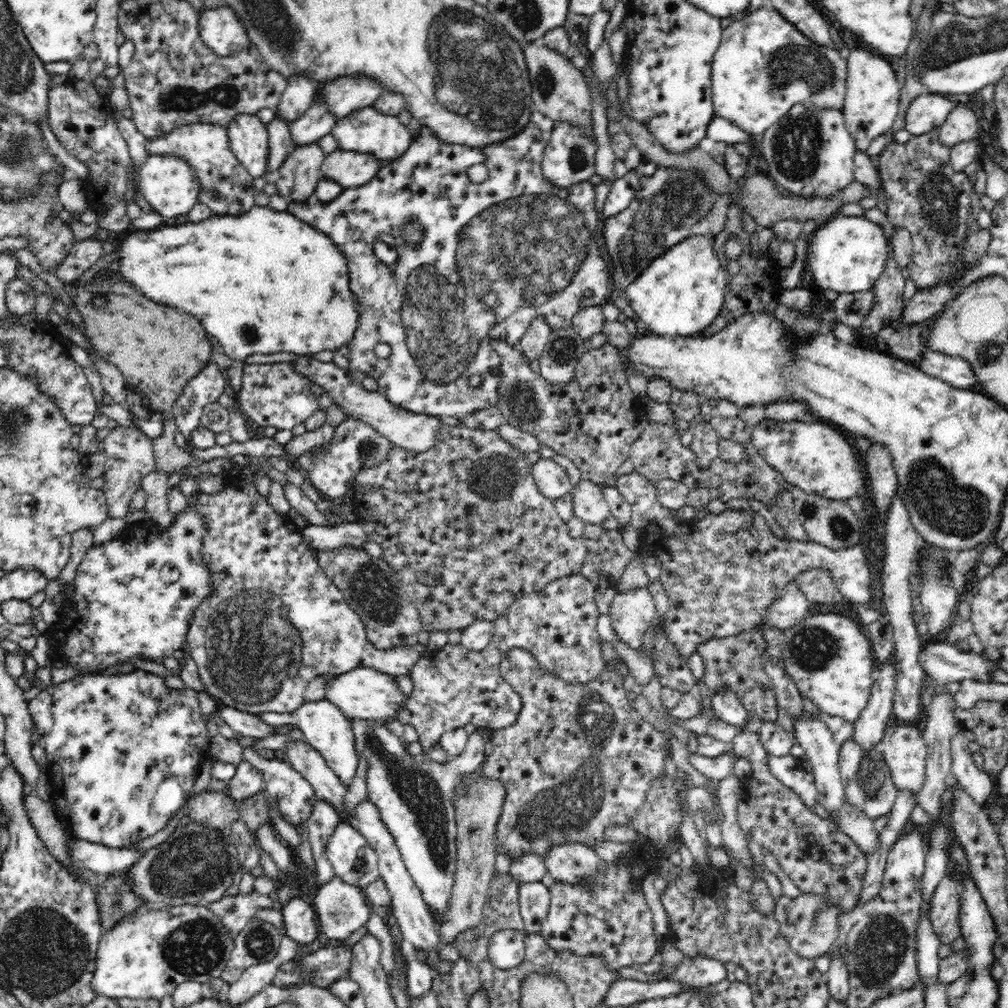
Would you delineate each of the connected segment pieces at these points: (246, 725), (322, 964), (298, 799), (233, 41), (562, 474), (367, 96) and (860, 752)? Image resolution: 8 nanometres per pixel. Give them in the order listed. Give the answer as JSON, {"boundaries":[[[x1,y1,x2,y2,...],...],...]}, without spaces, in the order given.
{"boundaries":[[[218,705,217,711,219,711,222,720,234,732,242,734,242,736,250,736,250,738,259,740,279,734,277,726,267,724,260,716,220,705]],[[351,947,321,948,309,955,301,955,303,974,313,974,314,984,328,989,333,982,340,979,350,979,351,966,355,956]],[[249,747,243,748,243,760,258,767,263,776,263,790,274,798,291,824,304,824,317,801,310,783,292,765,279,759,263,758]],[[220,6,199,15,199,33,206,46,220,56,230,56,251,42,232,7]],[[541,458,533,464,533,477,539,491,553,501,573,490,566,471,552,459]],[[344,75,340,79,334,79,332,84,320,92,337,119,360,108,373,106,382,94,386,94,386,89,380,80,360,75]],[[848,738,840,745,839,771,848,799,858,810,873,819,889,814,899,790,893,783,883,753,874,748,865,750,853,738]]]}

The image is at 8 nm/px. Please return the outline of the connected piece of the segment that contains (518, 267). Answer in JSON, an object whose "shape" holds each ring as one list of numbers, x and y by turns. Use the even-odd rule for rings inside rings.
{"shape":[[530,122,520,132,516,132,515,136,483,148,472,148,466,145,454,145,440,141,436,134,427,127,418,126,418,134,419,136,416,138,412,136,410,147,402,156,397,160,382,163,380,170,370,182,364,183,362,186,356,186,356,188,344,189,334,200,328,202,320,202,313,197,307,197,306,200,291,200,287,204,288,208,285,212,312,226,312,229,328,235,328,238,332,239,332,243,338,247,338,251,346,261,348,277,350,277,348,285,350,285,350,290,358,301,358,326,354,330,352,340,347,344,349,369,360,376,371,374,378,383,378,391,382,394,382,397,401,409,438,418,451,416,454,419,462,420,479,410,499,406,497,390,501,385,501,375,498,370,502,359,493,350,492,341,504,341,512,347,518,347,522,336,529,329,530,323,538,317,544,317,544,323,550,327,550,331,570,327,572,319,580,310,588,307,601,307,609,301,611,288,613,287,612,270,608,267,597,247,593,231,596,230,598,222,600,222,600,213,596,209,594,184,584,180,584,182,578,182,578,184,568,186,568,188,560,188,544,176,541,162,549,142,548,133,544,133,543,130,536,127,536,124],[474,164,484,164,488,169,488,178,480,184,472,184,472,180,466,174,468,168,474,166],[382,232,388,232,396,239,397,260,392,265,382,263,374,255,372,247,376,238,378,238,378,234],[380,342,390,345,392,353,388,358,378,358,374,354,374,348],[476,375,481,377,481,382,479,385,473,386,470,384,470,379]]}

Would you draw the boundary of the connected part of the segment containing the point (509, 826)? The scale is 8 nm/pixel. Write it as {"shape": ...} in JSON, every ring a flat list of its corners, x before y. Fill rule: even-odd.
{"shape":[[512,648,502,654,498,670,520,696,522,709,513,725,490,732,493,750,484,756,477,773,506,787,496,822,496,856,507,854,512,864,529,854,545,858,550,849,566,844,584,844,595,850,594,841,606,841,608,826,632,827,653,780,664,773,670,752,667,736,638,713,626,697,623,677,613,663,606,661,594,680,575,684,544,670,529,650]]}

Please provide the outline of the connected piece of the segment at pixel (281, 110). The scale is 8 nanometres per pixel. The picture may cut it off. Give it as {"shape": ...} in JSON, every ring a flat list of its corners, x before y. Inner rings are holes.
{"shape":[[295,75,286,80,287,86,277,107,277,114,292,124,310,109,317,88,315,81,306,75]]}

